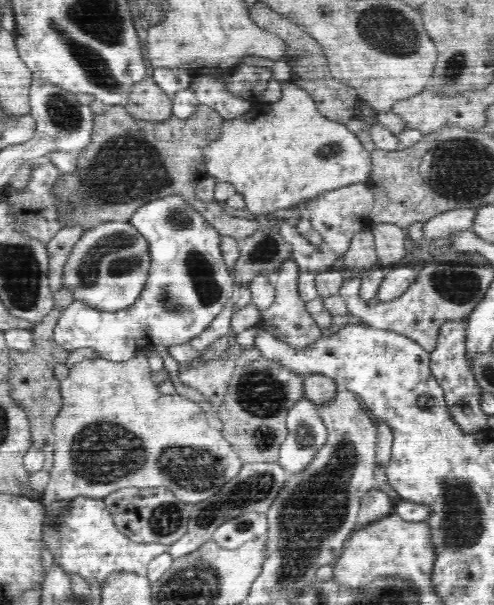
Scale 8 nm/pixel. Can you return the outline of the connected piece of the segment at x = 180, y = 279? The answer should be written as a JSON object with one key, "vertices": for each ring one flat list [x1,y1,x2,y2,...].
{"vertices":[[172,194,150,200,139,207,130,223,140,231,149,245,151,261,144,291,132,305,114,311,102,311,88,306,86,302,74,300,62,311,56,327,51,330,55,344,64,350,71,352,79,347,91,347,100,358,120,363,136,357,138,351,155,343,164,346,186,343,212,323,233,294,234,278,220,251,219,231,205,220,196,207,186,203,183,196]]}

